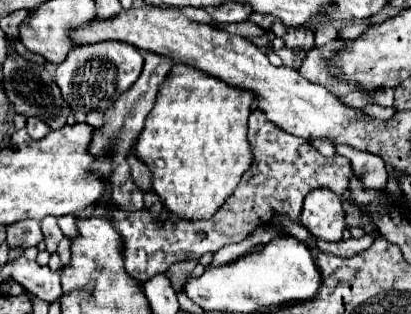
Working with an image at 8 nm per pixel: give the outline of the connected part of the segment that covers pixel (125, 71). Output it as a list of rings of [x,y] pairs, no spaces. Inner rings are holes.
[[[101,41],[91,45],[73,47],[67,53],[67,59],[57,65],[55,83],[59,85],[63,99],[69,103],[73,111],[105,111],[111,107],[117,97],[127,91],[143,69],[143,55],[137,47],[119,41]]]

